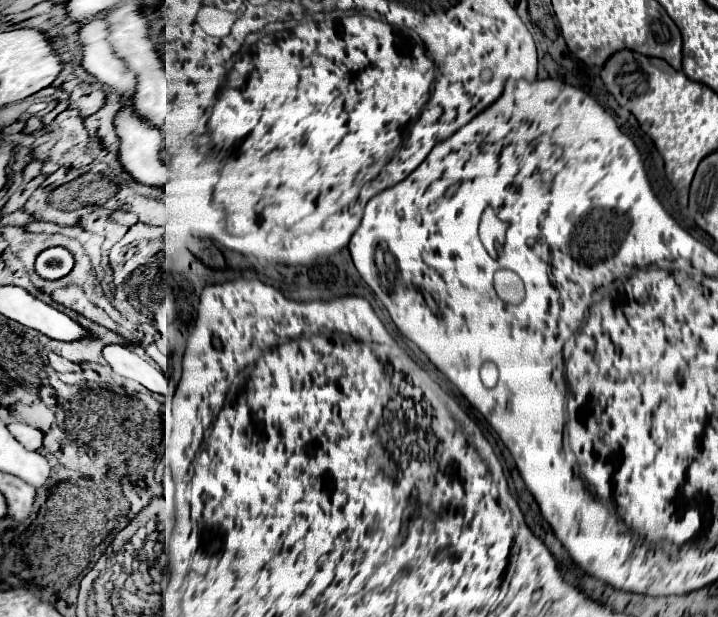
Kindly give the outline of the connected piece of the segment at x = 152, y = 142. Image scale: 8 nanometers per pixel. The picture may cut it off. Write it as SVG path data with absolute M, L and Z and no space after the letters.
M134 95L126 97L124 103L120 103L118 111L114 113L114 129L120 137L120 161L124 169L140 183L144 185L156 185L164 187L166 181L170 179L170 169L162 163L160 159L160 145L162 145L162 135L160 131L142 115L134 113Z

